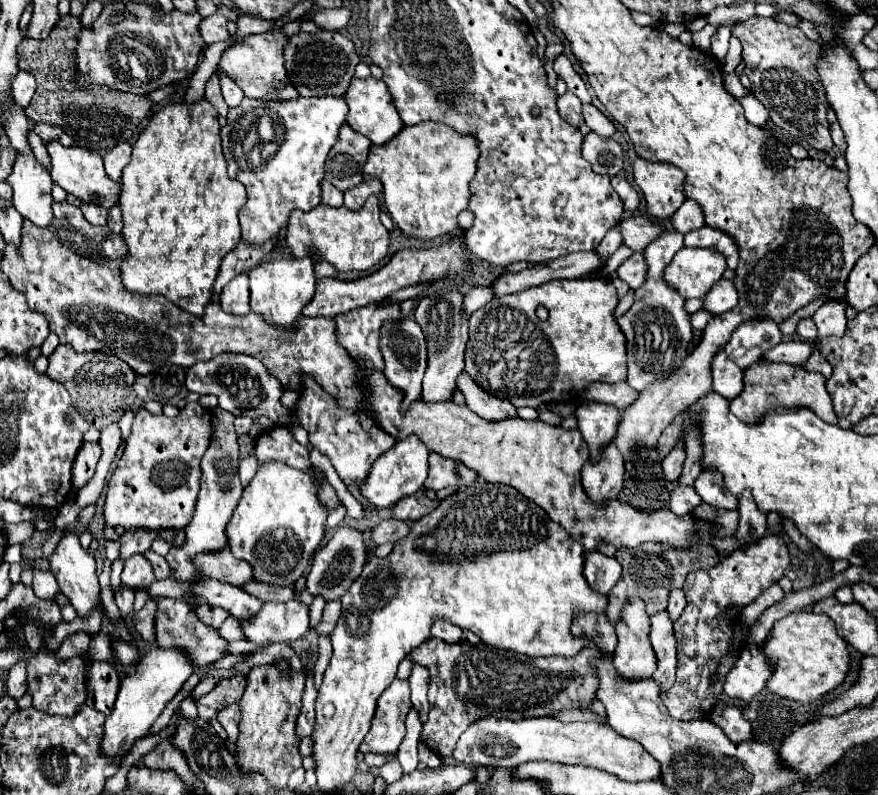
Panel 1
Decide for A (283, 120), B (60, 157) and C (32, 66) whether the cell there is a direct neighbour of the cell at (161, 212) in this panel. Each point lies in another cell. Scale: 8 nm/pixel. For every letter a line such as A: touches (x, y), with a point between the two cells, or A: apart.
A: touches (234, 179)
B: touches (119, 193)
C: touches (144, 126)

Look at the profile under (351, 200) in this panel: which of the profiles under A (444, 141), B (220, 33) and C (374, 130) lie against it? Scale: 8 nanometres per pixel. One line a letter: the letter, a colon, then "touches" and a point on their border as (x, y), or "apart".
A: touches (379, 180)
B: apart
C: apart

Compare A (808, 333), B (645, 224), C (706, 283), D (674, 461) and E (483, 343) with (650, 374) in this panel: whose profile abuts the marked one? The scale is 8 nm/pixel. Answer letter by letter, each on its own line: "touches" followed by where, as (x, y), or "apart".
A: apart
B: touches (654, 240)
C: touches (670, 284)
D: apart
E: touches (626, 347)

